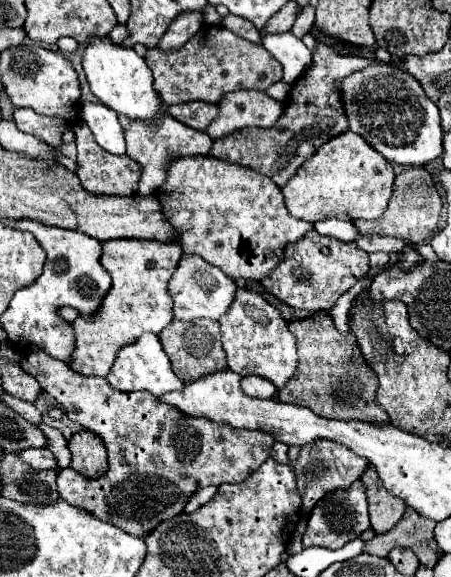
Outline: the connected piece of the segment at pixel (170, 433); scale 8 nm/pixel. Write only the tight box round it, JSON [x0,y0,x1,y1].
[20,351,274,537]

